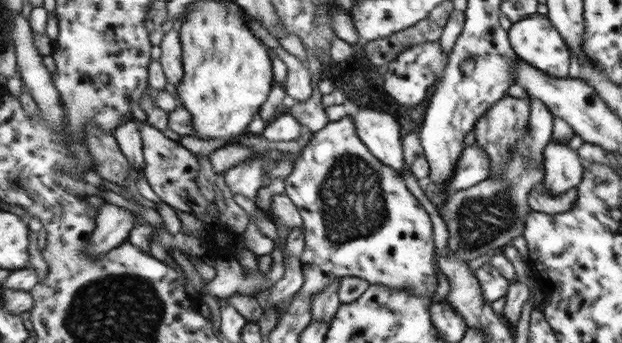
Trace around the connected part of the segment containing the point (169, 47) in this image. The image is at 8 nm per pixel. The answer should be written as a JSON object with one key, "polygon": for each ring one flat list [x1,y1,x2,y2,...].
{"polygon":[[171,30,160,46,162,48,160,61,164,65,169,82,178,87,186,77,183,32]]}

